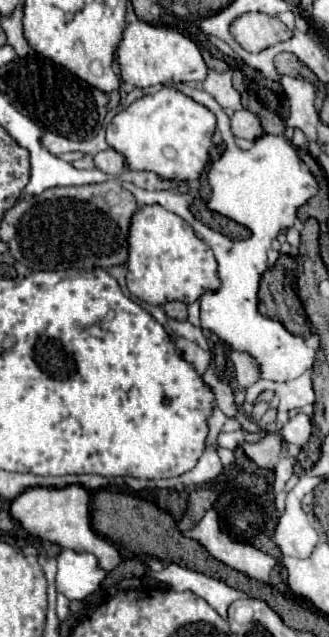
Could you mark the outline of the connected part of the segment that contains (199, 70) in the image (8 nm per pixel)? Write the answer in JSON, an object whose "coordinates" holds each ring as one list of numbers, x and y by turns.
{"coordinates":[[142,20,126,26,124,38,118,46,118,66,120,76,126,84,136,88,150,88,158,84,180,84,180,82,202,82,208,74,208,66,198,50,198,46,176,30,156,28]]}

